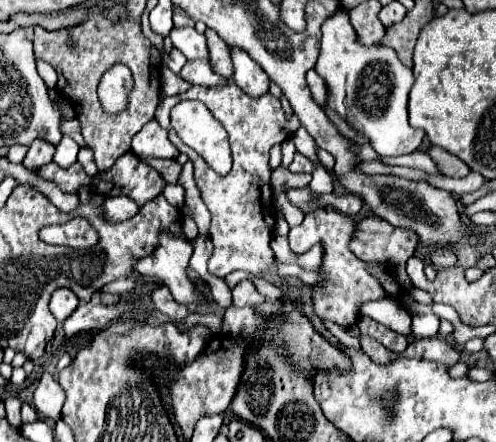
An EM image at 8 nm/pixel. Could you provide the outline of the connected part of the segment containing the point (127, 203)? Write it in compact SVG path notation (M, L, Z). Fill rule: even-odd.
M127 196L105 198L103 204L101 204L101 208L103 208L101 210L103 212L103 218L107 222L123 222L123 220L129 220L139 210L139 206L131 198L127 198Z

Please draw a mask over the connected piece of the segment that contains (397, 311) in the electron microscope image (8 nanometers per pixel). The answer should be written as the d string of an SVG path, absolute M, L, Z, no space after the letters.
M377 300L371 304L363 304L363 316L369 316L377 320L379 324L385 324L387 328L407 336L407 328L411 324L409 312L395 300Z

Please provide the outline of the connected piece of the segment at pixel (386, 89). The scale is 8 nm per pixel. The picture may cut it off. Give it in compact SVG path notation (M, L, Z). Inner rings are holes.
M345 12L325 20L321 30L323 40L315 72L325 80L327 106L333 108L361 136L365 136L379 156L415 152L425 132L413 128L407 120L407 96L415 82L413 70L397 58L397 52L391 46L361 44L359 34L351 26Z

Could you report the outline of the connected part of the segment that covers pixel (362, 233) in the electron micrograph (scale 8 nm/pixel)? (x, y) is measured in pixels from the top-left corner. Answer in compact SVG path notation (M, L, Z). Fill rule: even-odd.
M367 216L359 220L359 232L351 242L351 252L365 262L383 262L391 264L391 272L399 282L407 282L405 262L413 256L419 236L379 220L377 216Z

